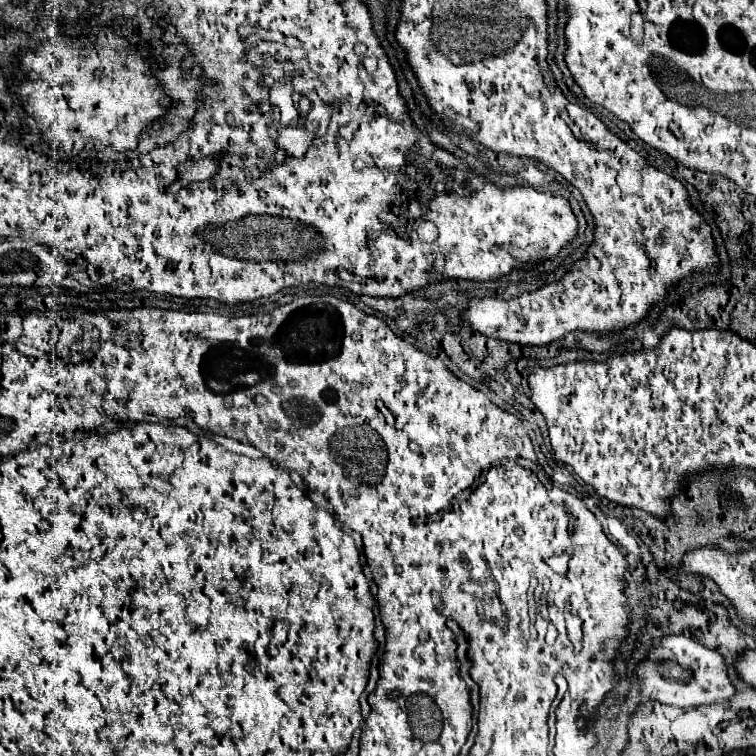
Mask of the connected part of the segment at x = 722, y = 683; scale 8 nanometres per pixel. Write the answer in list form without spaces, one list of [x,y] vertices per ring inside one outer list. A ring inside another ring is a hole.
[[[684,635],[662,637],[658,647],[650,651],[648,661],[638,667],[638,677],[642,681],[642,697],[674,707],[714,705],[736,695],[736,687],[728,677],[728,665],[722,655]]]

